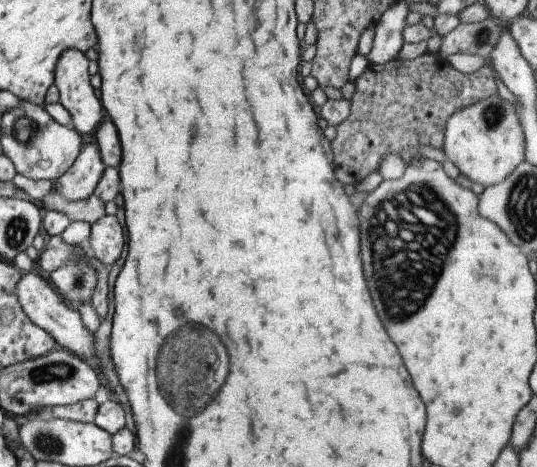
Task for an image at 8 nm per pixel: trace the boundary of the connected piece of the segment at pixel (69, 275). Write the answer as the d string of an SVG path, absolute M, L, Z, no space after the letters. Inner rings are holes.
M69 262L49 274L51 284L69 307L90 302L91 292L97 284L97 272L87 268L87 262Z

